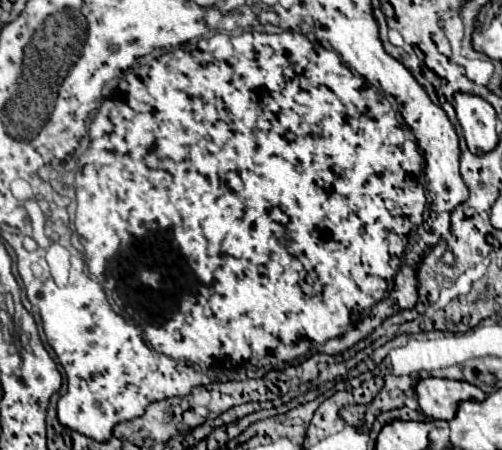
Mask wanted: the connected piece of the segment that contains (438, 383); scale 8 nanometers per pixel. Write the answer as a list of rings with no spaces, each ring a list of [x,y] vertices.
[[[444,378],[420,380],[416,386],[416,396],[422,412],[436,420],[454,418],[458,404],[462,400],[482,402],[486,398],[486,394],[470,382],[444,380]]]

